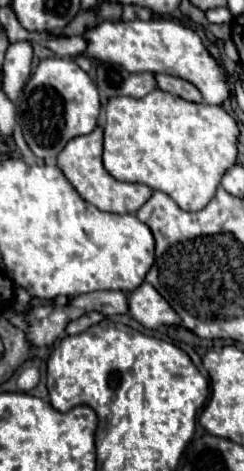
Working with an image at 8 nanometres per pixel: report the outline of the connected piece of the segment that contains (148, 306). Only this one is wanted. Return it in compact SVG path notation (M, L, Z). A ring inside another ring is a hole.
M143 282L139 288L127 294L129 298L129 312L131 316L143 324L145 328L159 328L161 324L181 324L181 318L177 312L169 306L169 302L147 282Z

